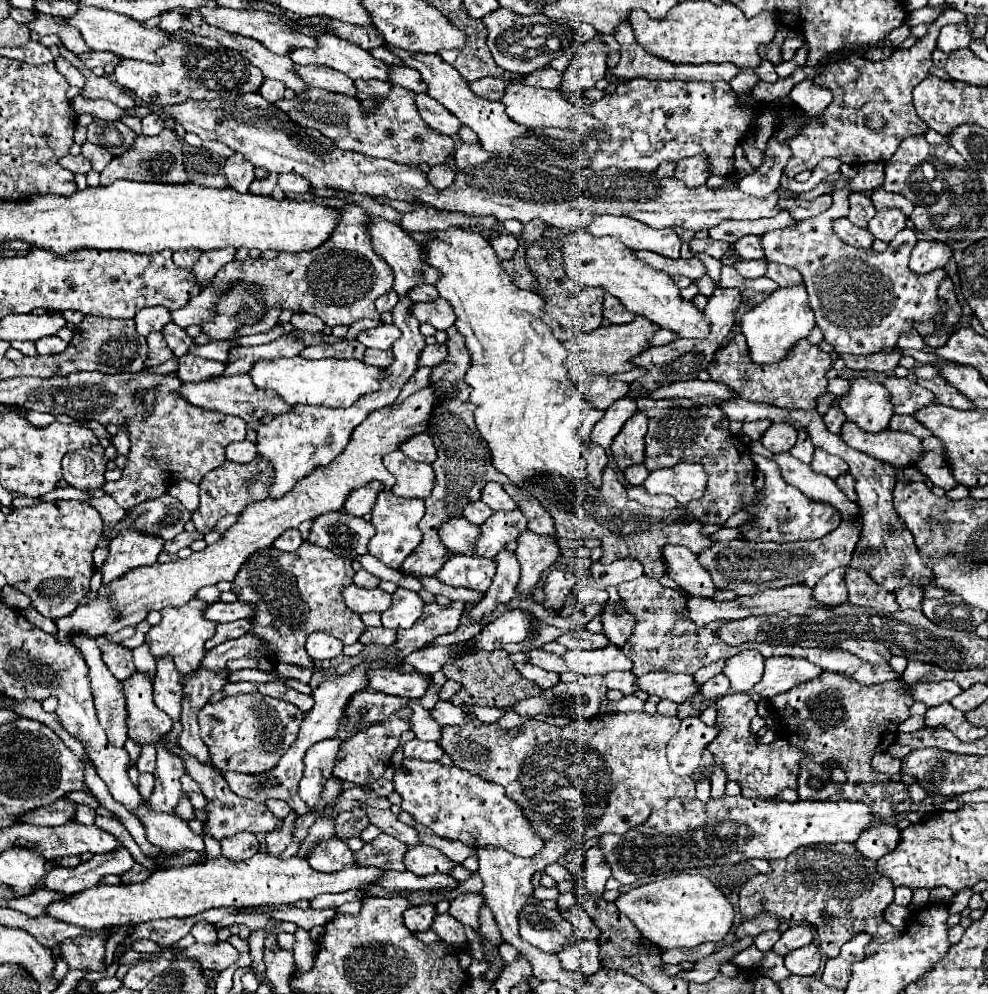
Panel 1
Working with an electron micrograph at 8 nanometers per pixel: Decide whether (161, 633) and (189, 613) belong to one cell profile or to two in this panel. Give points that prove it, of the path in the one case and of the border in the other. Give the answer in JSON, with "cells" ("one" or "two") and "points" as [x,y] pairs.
{"cells":"one","points":[[172,638]]}

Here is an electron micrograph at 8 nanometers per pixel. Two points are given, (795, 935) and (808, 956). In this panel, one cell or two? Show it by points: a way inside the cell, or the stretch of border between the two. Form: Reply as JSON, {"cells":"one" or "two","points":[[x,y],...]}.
{"cells":"two","points":[[784,957],[786,957],[790,952],[793,952],[798,948],[803,948],[804,946],[807,946],[808,944],[811,944],[815,941]]}

